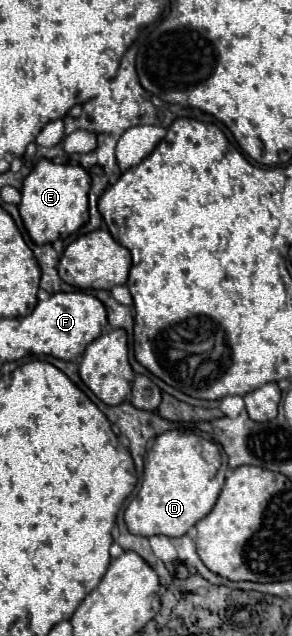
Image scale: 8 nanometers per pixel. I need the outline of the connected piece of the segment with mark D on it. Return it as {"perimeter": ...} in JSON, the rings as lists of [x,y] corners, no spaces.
{"perimeter":[[[168,430],[160,434],[145,457],[144,482],[136,498],[124,512],[126,526],[138,536],[184,536],[200,518],[204,518],[224,486],[226,454],[222,448],[192,432]]]}

